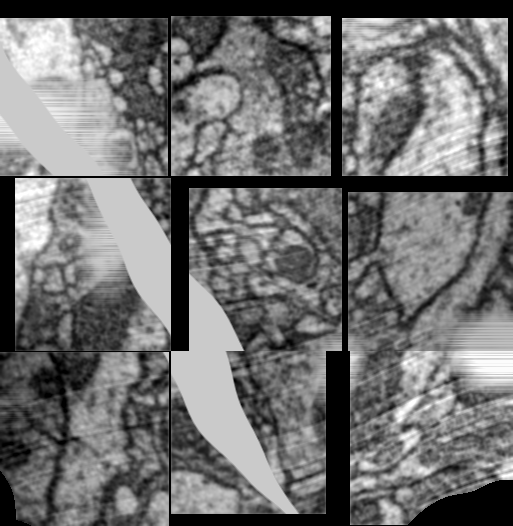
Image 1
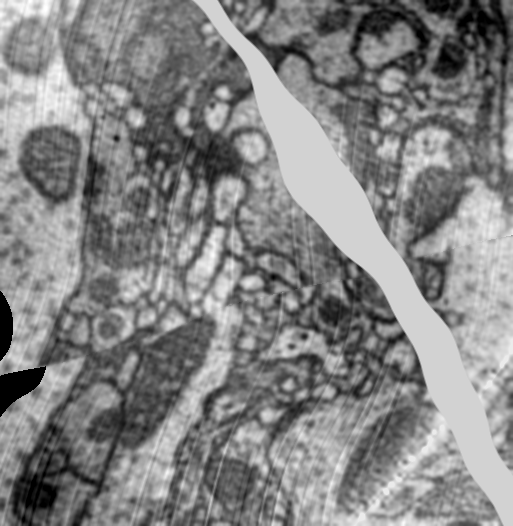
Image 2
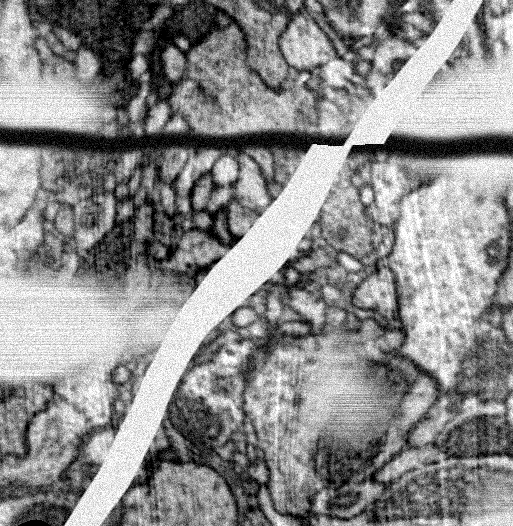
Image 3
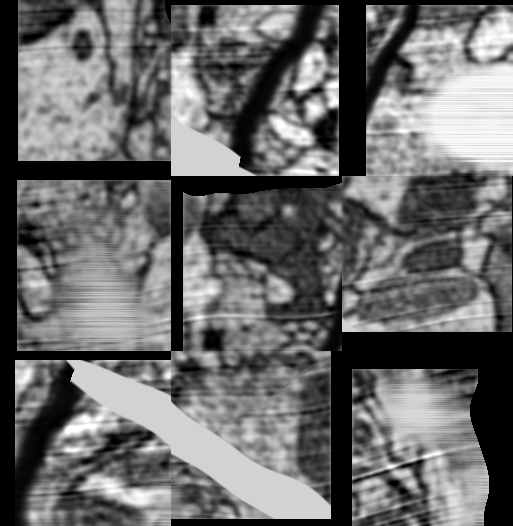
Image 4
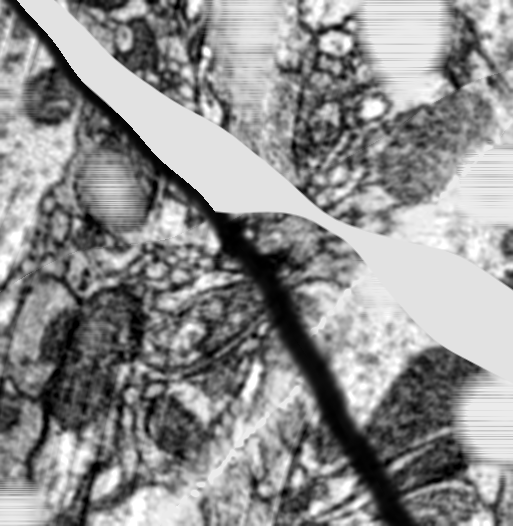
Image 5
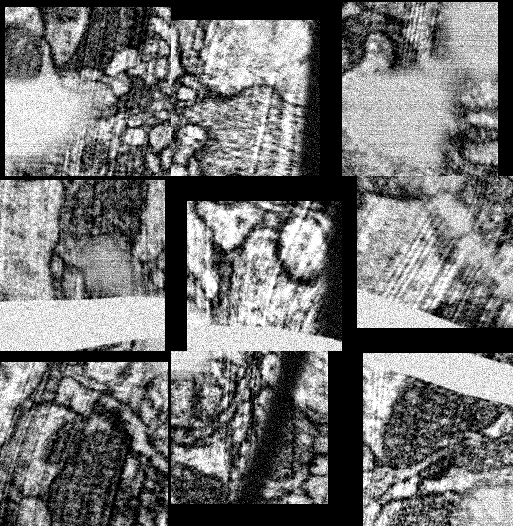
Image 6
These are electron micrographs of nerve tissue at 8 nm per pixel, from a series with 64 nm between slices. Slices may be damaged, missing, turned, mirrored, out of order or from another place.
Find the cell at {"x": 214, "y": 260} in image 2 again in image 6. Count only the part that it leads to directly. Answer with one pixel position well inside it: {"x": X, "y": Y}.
{"x": 113, "y": 199}

